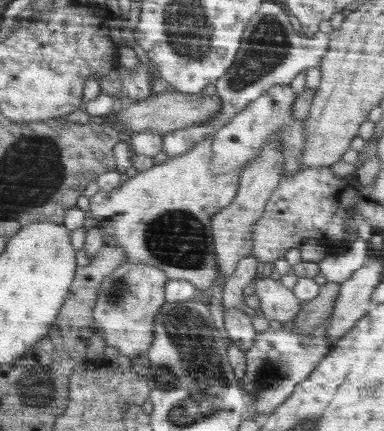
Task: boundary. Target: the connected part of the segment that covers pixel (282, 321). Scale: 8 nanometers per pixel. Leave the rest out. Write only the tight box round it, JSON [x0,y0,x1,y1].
[248,280,301,326]

